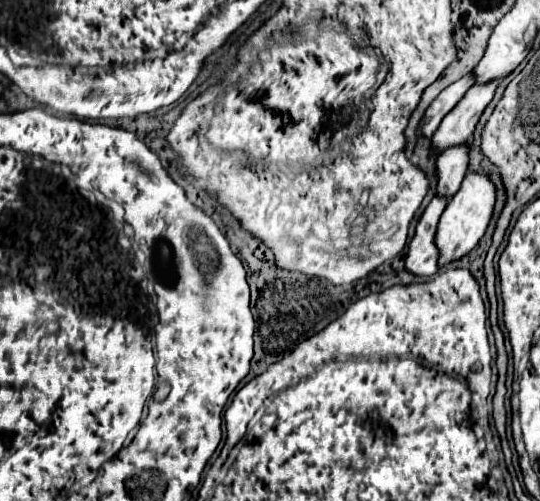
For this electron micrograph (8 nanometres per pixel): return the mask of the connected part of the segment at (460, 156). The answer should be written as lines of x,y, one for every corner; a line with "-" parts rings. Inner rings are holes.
467,142
457,144
455,148
447,148
439,158
437,158
437,172
439,172
439,182
437,182
437,196
447,196
451,198
469,168
469,152
471,146

